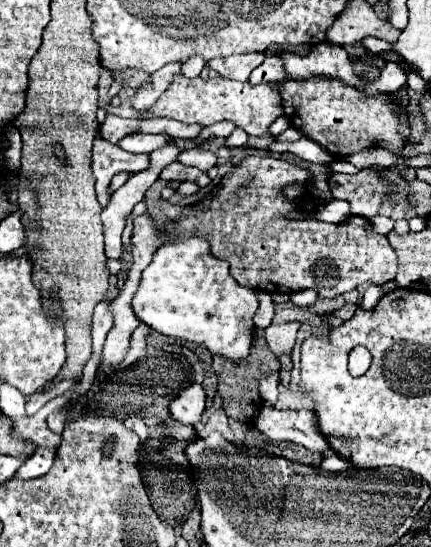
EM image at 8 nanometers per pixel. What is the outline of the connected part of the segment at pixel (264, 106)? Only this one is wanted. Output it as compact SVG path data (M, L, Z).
M181 74L173 76L169 88L163 92L163 96L147 110L149 118L173 118L183 124L201 124L201 128L207 128L215 122L231 120L239 128L243 128L251 136L271 136L269 126L283 116L281 96L277 90L273 90L271 84L249 84L249 82L235 82L227 78L185 78Z

